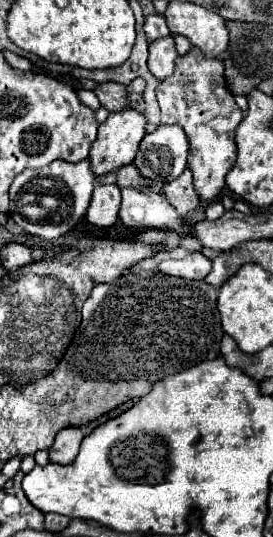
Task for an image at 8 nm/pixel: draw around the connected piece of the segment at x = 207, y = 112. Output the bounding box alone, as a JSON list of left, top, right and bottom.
[157,47,243,201]

